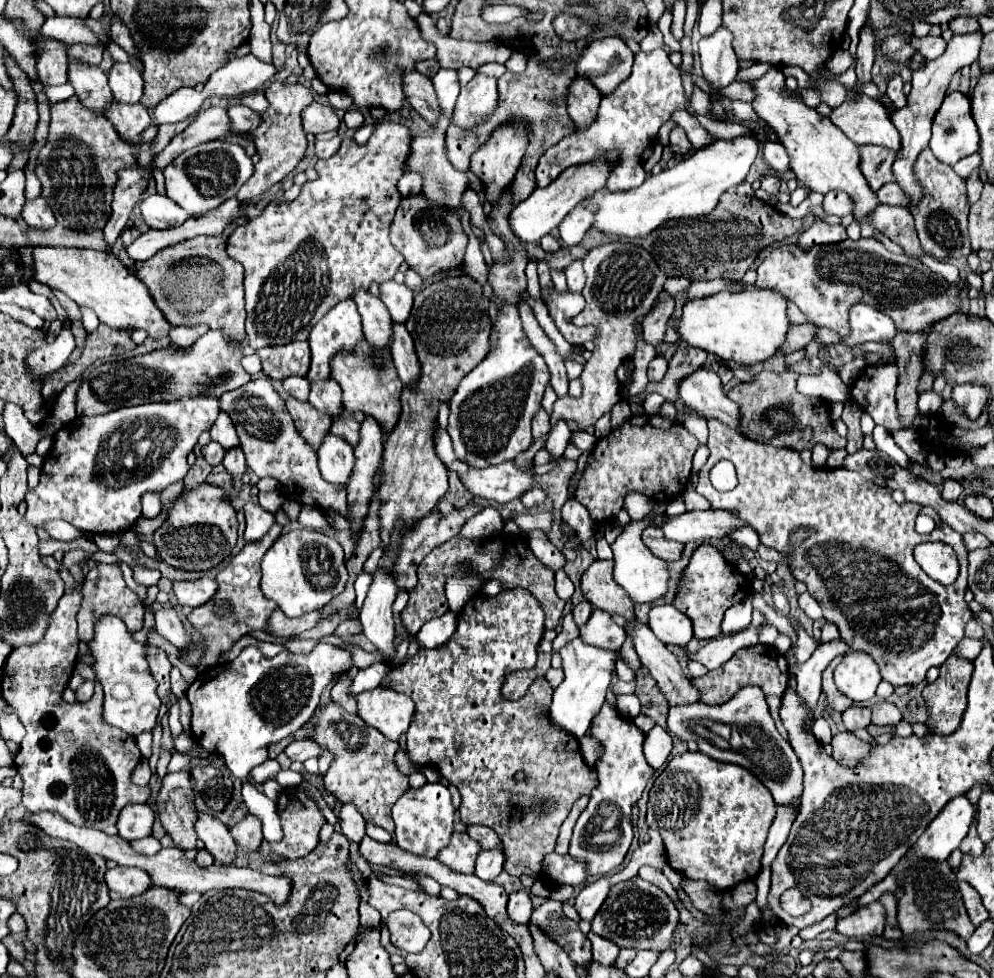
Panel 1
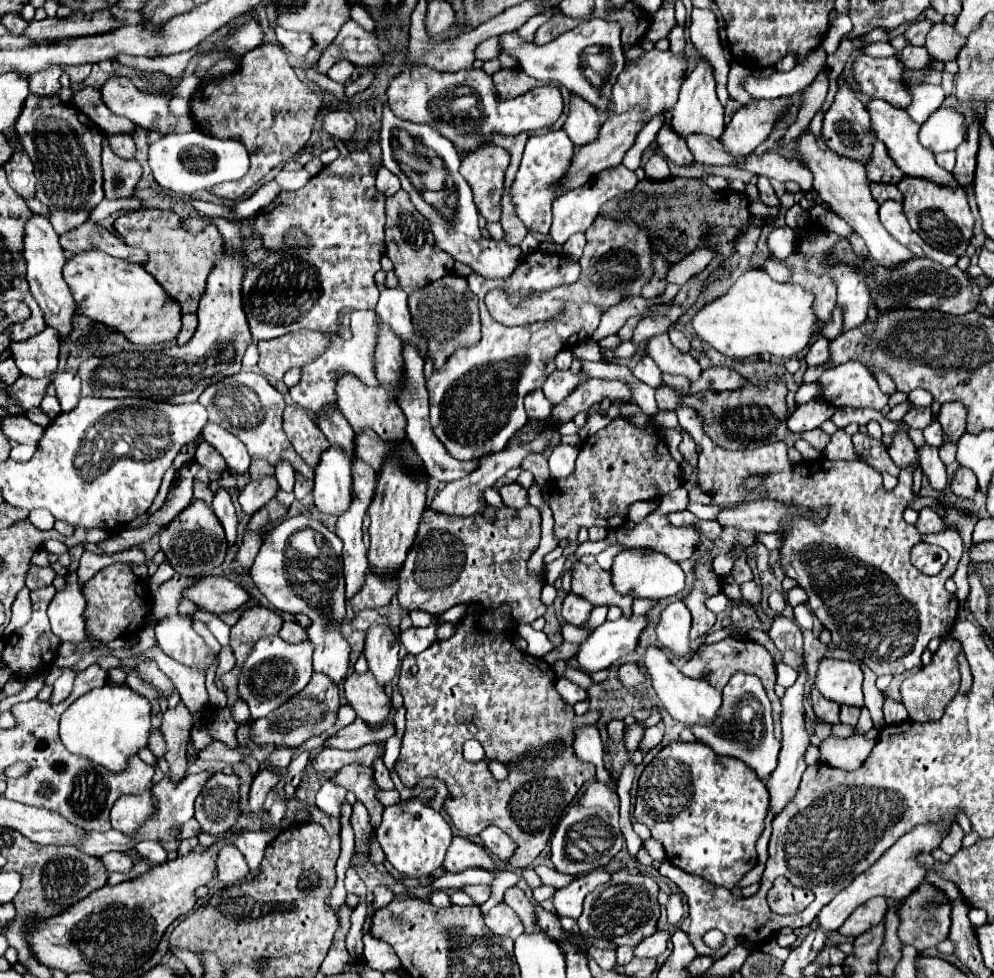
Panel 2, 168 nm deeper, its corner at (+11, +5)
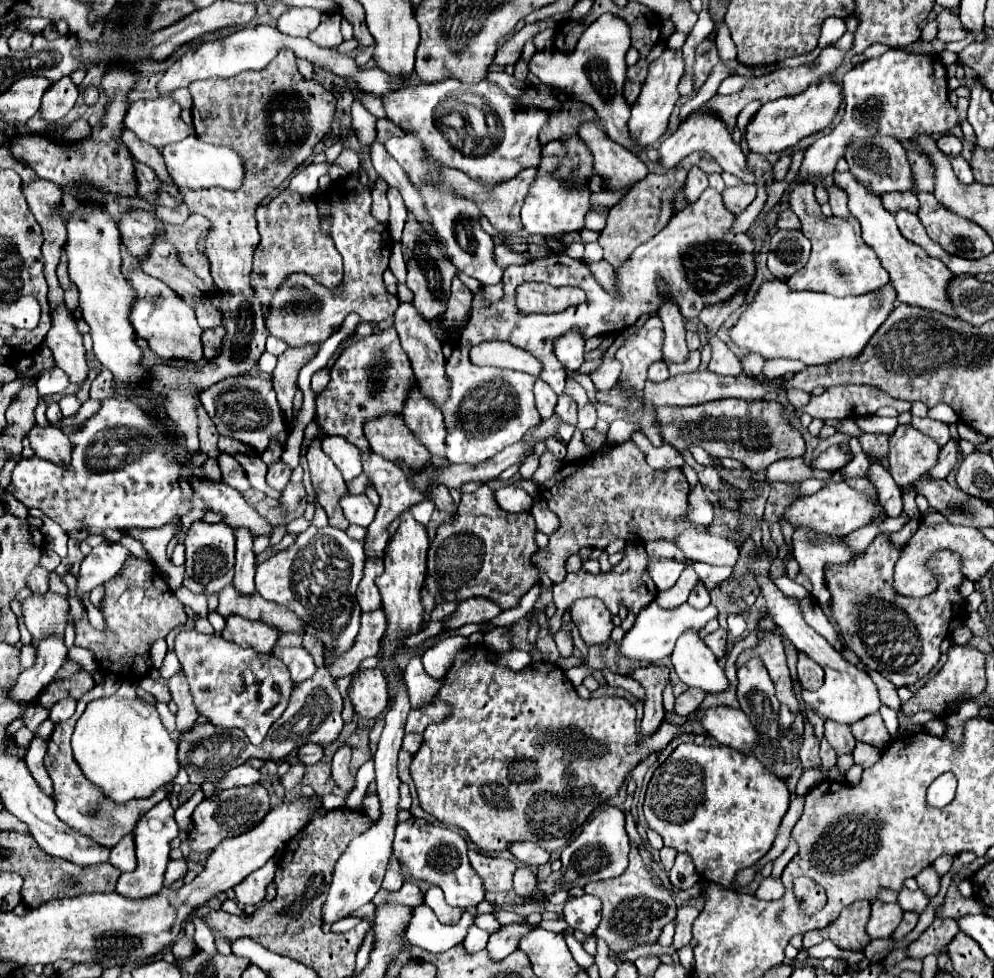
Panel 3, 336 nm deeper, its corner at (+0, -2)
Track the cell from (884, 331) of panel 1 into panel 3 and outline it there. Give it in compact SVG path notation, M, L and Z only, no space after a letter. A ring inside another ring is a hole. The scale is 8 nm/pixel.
M796 182L790 188L790 208L802 222L802 234L812 242L812 256L804 268L792 274L786 284L792 290L814 290L826 292L832 296L860 296L868 292L876 292L890 282L888 272L882 268L876 252L860 238L860 224L854 216L848 220L824 216L820 204L814 198L812 182Z

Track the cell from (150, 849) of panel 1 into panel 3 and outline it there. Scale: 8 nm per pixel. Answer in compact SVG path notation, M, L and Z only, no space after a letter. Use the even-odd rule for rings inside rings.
M170 860L168 862L168 868L166 868L166 878L164 878L164 882L166 884L172 884L174 880L178 880L180 876L184 876L186 874L186 862L184 860Z

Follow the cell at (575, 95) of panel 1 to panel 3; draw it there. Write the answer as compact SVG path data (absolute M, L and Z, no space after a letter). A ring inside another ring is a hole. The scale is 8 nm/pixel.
M582 122L578 136L590 150L594 158L594 170L606 178L608 188L628 186L648 174L646 164L630 150L612 142L606 132L596 126L596 122Z

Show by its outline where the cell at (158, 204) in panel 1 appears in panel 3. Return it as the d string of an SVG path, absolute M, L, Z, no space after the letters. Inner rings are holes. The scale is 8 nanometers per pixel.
M322 162L322 164L308 164L302 170L298 170L288 184L290 192L298 192L298 194L314 194L318 190L318 178L322 174L328 174L332 164Z

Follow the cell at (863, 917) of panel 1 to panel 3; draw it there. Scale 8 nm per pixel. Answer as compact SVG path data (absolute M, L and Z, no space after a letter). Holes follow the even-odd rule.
M872 902L872 914L866 926L866 934L870 938L890 938L902 920L902 914L904 912L898 904Z

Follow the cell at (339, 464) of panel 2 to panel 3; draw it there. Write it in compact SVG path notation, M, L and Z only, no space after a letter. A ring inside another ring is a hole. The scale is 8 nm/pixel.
M346 494L340 500L340 506L344 510L344 516L348 518L350 524L358 524L358 526L368 526L374 520L376 514L376 506L372 506L372 502L364 496L364 494Z

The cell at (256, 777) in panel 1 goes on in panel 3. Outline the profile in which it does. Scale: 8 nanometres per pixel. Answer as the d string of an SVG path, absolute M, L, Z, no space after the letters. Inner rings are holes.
M304 744L304 748L298 748L298 760L304 766L316 764L322 758L322 748L318 744Z

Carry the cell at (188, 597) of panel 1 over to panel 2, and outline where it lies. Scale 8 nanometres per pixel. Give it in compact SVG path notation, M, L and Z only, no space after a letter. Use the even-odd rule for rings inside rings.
M205 577L183 591L185 599L195 601L201 609L211 613L231 613L249 603L251 595L229 577Z

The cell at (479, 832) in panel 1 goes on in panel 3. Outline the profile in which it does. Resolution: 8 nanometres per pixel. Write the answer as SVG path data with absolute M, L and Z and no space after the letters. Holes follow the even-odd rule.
M536 842L508 844L508 852L526 866L542 866L542 864L550 862L550 854L544 848L540 848Z

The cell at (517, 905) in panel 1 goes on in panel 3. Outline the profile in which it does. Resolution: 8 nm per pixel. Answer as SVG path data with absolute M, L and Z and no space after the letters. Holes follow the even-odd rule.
M522 922L522 924L506 924L502 926L498 932L494 932L488 940L488 946L486 950L490 952L492 960L504 960L510 952L514 952L520 944L520 940L532 932L536 926L530 926L528 922Z

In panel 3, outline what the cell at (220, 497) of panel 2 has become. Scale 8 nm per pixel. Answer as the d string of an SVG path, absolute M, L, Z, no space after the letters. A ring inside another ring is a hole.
M238 526L234 528L234 536L236 536L236 566L234 566L234 588L238 588L238 592L250 594L254 588L254 552L252 552L252 532L248 532L248 528Z

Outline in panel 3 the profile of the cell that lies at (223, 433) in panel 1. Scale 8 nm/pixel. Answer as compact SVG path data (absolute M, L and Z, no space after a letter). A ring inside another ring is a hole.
M238 452L238 454L234 454L234 458L236 458L236 462L244 468L244 472L246 472L246 476L248 476L248 480L250 480L250 486L252 486L252 488L266 492L266 494L268 494L268 496L272 496L272 498L280 498L280 492L276 492L276 490L268 488L268 484L264 484L266 464L260 460L260 456Z

